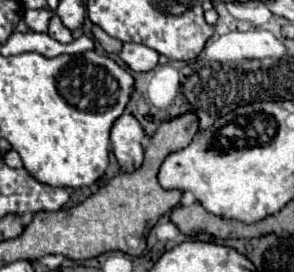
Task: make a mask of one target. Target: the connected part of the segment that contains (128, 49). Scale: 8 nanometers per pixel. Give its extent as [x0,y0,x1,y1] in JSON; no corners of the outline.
[120,44,158,72]

